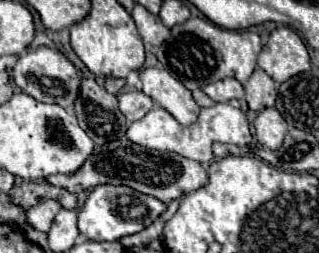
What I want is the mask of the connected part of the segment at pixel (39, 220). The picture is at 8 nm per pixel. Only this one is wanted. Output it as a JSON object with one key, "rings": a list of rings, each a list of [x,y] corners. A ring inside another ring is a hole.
{"rings":[[[45,200],[39,206],[27,210],[27,224],[33,226],[35,230],[39,230],[39,232],[47,232],[51,222],[53,222],[53,218],[55,218],[55,214],[59,212],[59,208],[61,208],[59,202]]]}

